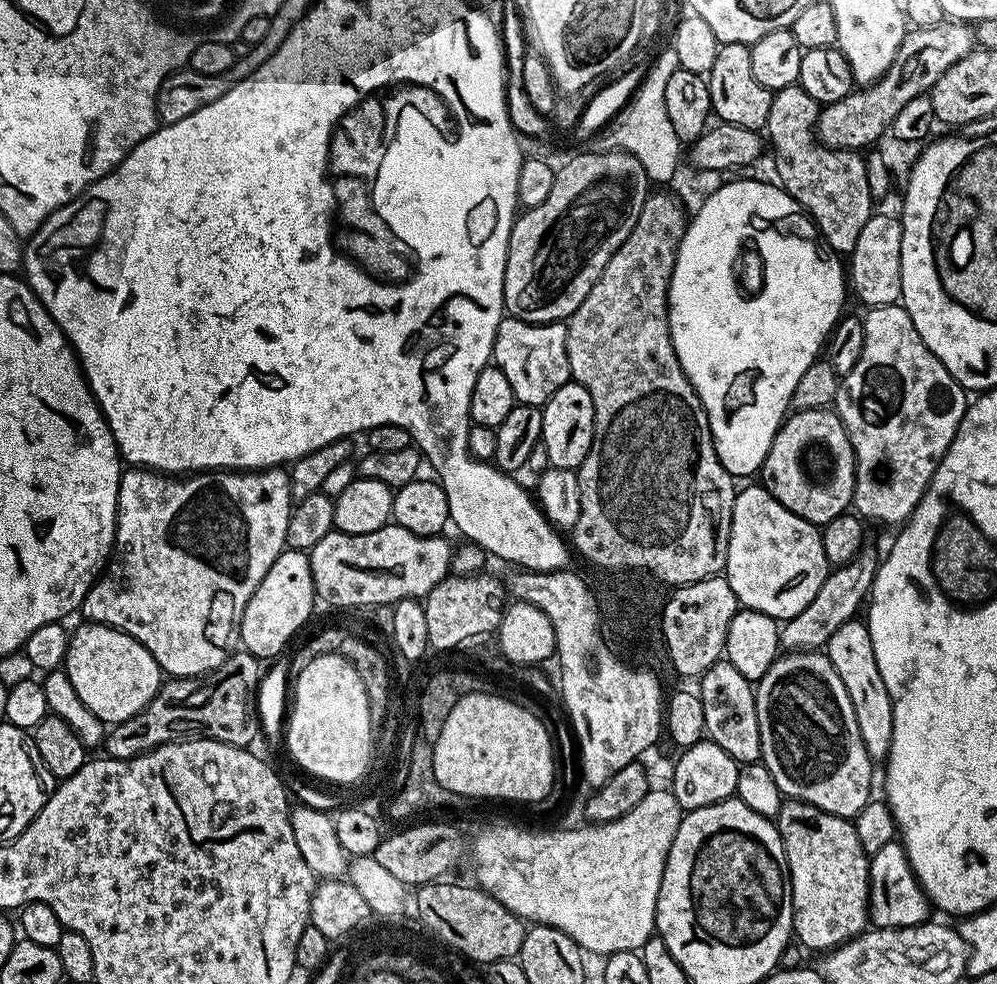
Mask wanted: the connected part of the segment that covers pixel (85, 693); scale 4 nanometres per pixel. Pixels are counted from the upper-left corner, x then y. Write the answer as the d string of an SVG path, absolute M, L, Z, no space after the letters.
M80 622L76 629L73 627L62 670L70 678L70 686L74 686L86 710L108 726L134 718L134 714L141 712L156 697L162 683L160 667L150 650L130 634L108 624Z

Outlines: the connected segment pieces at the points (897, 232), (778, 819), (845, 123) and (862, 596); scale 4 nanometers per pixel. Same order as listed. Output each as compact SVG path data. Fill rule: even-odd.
M873 213L858 234L855 250L849 255L848 276L865 307L890 305L900 300L903 280L903 238L899 217Z
M785 799L774 817L788 863L792 888L792 931L805 949L827 953L869 927L868 866L870 854L858 842L851 819L818 810L801 800Z
M943 22L929 28L915 28L905 31L902 46L898 46L898 54L894 56L894 62L890 64L890 70L882 78L867 86L857 87L848 93L846 98L842 98L833 104L823 105L820 109L820 116L816 120L816 134L820 143L828 148L842 148L845 150L868 150L883 132L887 133L892 127L894 118L898 118L898 113L910 98L918 98L931 93L933 86L958 62L974 51L977 47L975 31L964 22Z
M861 550L849 564L833 567L828 577L822 582L814 600L800 614L795 614L789 620L783 621L780 629L780 646L785 653L814 652L823 649L828 640L847 620L853 619L856 612L865 607L869 599L872 583L876 577L878 556L869 550Z

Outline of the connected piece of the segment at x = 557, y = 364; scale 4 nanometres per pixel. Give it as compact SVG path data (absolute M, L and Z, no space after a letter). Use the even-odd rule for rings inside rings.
M505 318L496 331L496 341L492 347L495 367L506 374L510 390L514 390L521 404L543 406L554 394L554 390L569 383L568 359L566 358L567 323L528 324L525 320Z

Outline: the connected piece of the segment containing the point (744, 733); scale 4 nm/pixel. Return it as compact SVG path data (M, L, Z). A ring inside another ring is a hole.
M722 658L699 677L698 684L702 711L706 714L704 731L707 739L722 746L722 750L726 750L726 754L730 754L730 758L734 758L739 765L757 763L762 750L762 734L758 730L758 706L753 681L742 678L742 673Z

